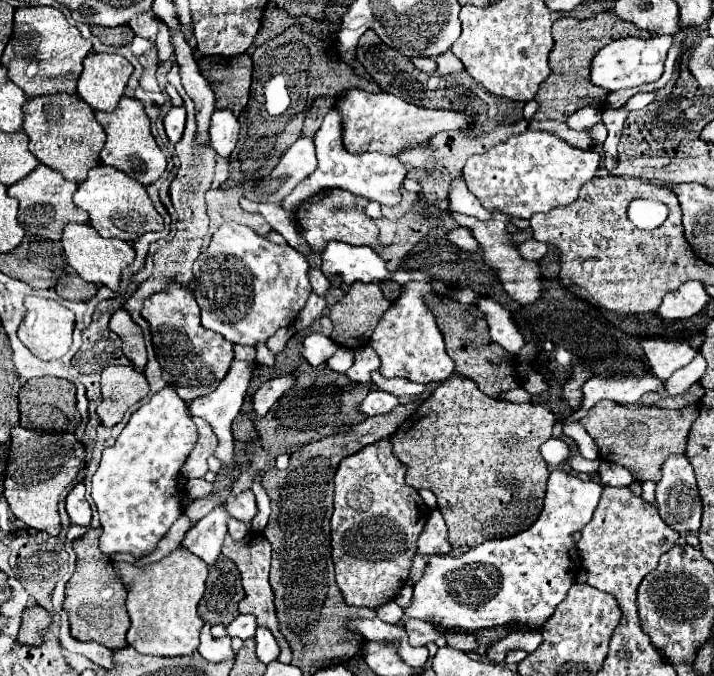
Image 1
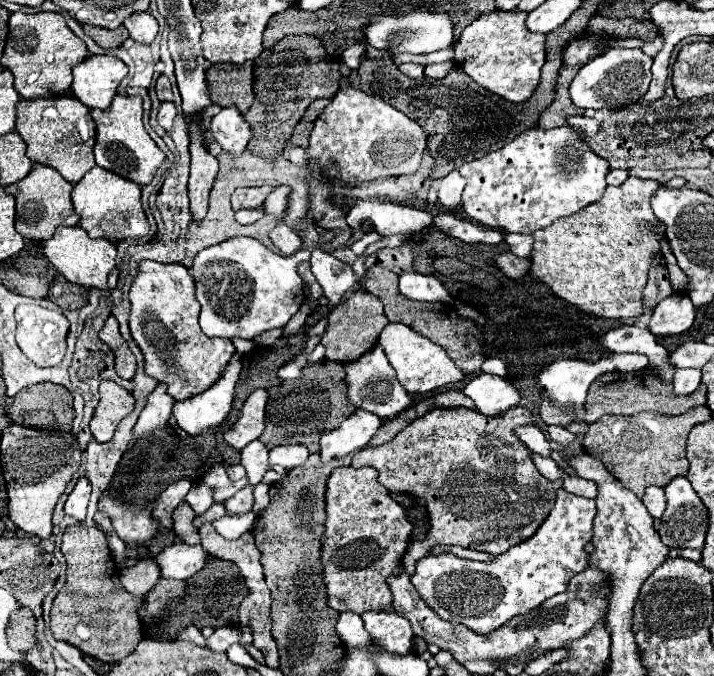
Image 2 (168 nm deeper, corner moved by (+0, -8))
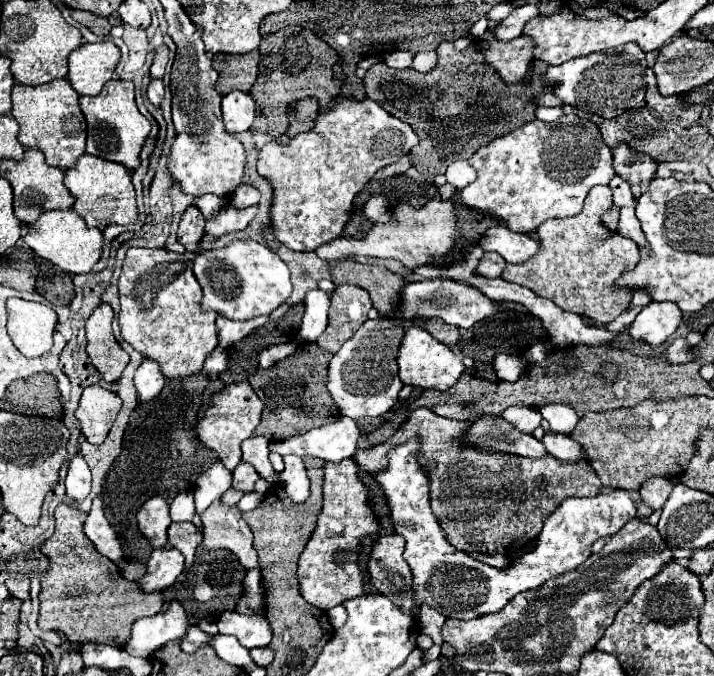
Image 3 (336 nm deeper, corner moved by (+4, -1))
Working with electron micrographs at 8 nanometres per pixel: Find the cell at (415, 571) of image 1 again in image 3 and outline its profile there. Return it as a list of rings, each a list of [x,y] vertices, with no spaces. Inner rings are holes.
[[[416,408],[388,442],[370,450],[358,450],[354,460],[370,474],[378,472],[386,466],[386,454],[392,446],[418,434],[422,438],[420,462],[424,462],[430,474],[432,510],[438,516],[448,542],[466,554],[480,552],[510,556],[540,534],[544,518],[548,518],[564,498],[600,494],[602,482],[588,462],[580,460],[570,464],[560,462],[554,456],[532,460],[512,454],[488,454],[460,442],[458,436],[464,434],[464,426],[468,426],[468,422],[448,420],[428,408]]]

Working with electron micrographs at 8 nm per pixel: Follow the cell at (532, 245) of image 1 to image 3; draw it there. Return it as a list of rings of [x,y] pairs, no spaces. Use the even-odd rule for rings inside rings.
[[[486,252],[486,254],[482,256],[478,268],[476,268],[476,274],[484,276],[484,278],[498,278],[498,276],[502,274],[504,266],[506,266],[506,262],[504,262],[504,258],[502,258],[500,254],[496,254],[496,252]]]

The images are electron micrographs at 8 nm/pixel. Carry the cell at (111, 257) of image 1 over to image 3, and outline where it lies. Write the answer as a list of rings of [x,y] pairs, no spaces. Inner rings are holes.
[[[70,208],[70,210],[52,210],[40,214],[40,218],[28,224],[28,234],[24,242],[44,260],[52,262],[60,270],[68,274],[88,274],[92,266],[102,256],[102,232],[98,228],[88,228],[86,222]]]

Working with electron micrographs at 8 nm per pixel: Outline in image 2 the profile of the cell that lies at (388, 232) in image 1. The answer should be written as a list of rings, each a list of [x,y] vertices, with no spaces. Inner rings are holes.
[[[333,231],[320,235],[319,243],[284,257],[270,251],[252,237],[232,237],[220,245],[202,249],[190,269],[196,281],[196,299],[202,305],[200,327],[208,337],[254,339],[266,331],[284,327],[304,303],[304,283],[298,275],[298,263],[310,259],[320,244],[332,240]]]

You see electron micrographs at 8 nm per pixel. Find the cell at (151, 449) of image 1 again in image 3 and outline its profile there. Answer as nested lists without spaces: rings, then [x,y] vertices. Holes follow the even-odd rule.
[[[144,358],[134,376],[134,384],[140,400],[148,402],[156,394],[160,394],[160,390],[164,388],[164,380],[166,378],[160,374],[160,366],[156,366],[156,362],[152,362],[150,358]]]

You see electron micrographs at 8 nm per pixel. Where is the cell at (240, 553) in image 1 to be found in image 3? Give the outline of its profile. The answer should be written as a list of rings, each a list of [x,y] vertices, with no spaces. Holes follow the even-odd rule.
[[[218,498],[200,516],[200,520],[204,526],[204,548],[226,548],[238,556],[244,568],[256,568],[258,556],[252,548],[252,530],[242,520],[238,506],[226,506]]]

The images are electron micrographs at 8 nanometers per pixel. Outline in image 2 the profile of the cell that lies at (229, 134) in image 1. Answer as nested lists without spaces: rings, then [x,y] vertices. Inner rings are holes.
[[[234,107],[216,113],[210,121],[210,131],[220,149],[230,157],[242,155],[250,139],[250,125]]]

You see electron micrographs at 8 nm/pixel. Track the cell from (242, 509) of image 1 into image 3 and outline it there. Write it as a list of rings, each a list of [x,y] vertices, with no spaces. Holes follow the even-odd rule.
[[[240,462],[232,472],[232,488],[252,492],[258,478],[260,478],[260,474],[256,474],[254,466],[248,466],[248,462]]]

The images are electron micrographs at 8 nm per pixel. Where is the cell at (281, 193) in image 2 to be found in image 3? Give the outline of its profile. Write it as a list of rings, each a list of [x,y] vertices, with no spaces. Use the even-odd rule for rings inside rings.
[[[228,206],[216,218],[212,218],[212,220],[206,222],[206,234],[212,234],[212,236],[218,238],[218,236],[230,234],[230,232],[244,230],[252,222],[256,210],[258,210],[256,206],[250,206],[250,208],[244,208],[244,210]]]

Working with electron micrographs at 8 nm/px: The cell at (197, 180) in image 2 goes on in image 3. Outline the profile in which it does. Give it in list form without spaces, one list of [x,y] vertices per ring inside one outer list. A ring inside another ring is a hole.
[[[190,206],[180,220],[178,228],[178,242],[188,250],[188,252],[198,252],[198,244],[204,236],[204,216],[196,206]]]

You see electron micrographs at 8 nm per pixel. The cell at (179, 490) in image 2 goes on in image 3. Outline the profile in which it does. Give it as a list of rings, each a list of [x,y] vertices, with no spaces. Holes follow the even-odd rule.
[[[162,496],[148,498],[140,506],[136,520],[138,520],[138,530],[150,540],[154,550],[164,548],[168,544],[166,530],[172,524],[172,520],[168,516],[168,502]]]

